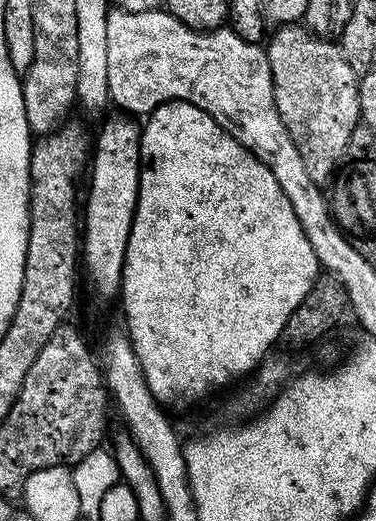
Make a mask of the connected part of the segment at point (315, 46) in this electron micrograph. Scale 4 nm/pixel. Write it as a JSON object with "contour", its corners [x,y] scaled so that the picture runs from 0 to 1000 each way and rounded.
{"contour":[[[763,46],[737,52],[726,63],[702,94],[713,131],[723,131],[734,215],[745,215],[745,230],[755,230],[766,261],[777,261],[777,276],[787,276],[787,292],[798,292],[819,338],[848,353],[875,351],[926,284],[936,253],[957,238],[957,146],[936,123],[915,115],[896,79],[843,73],[811,48]]]}

